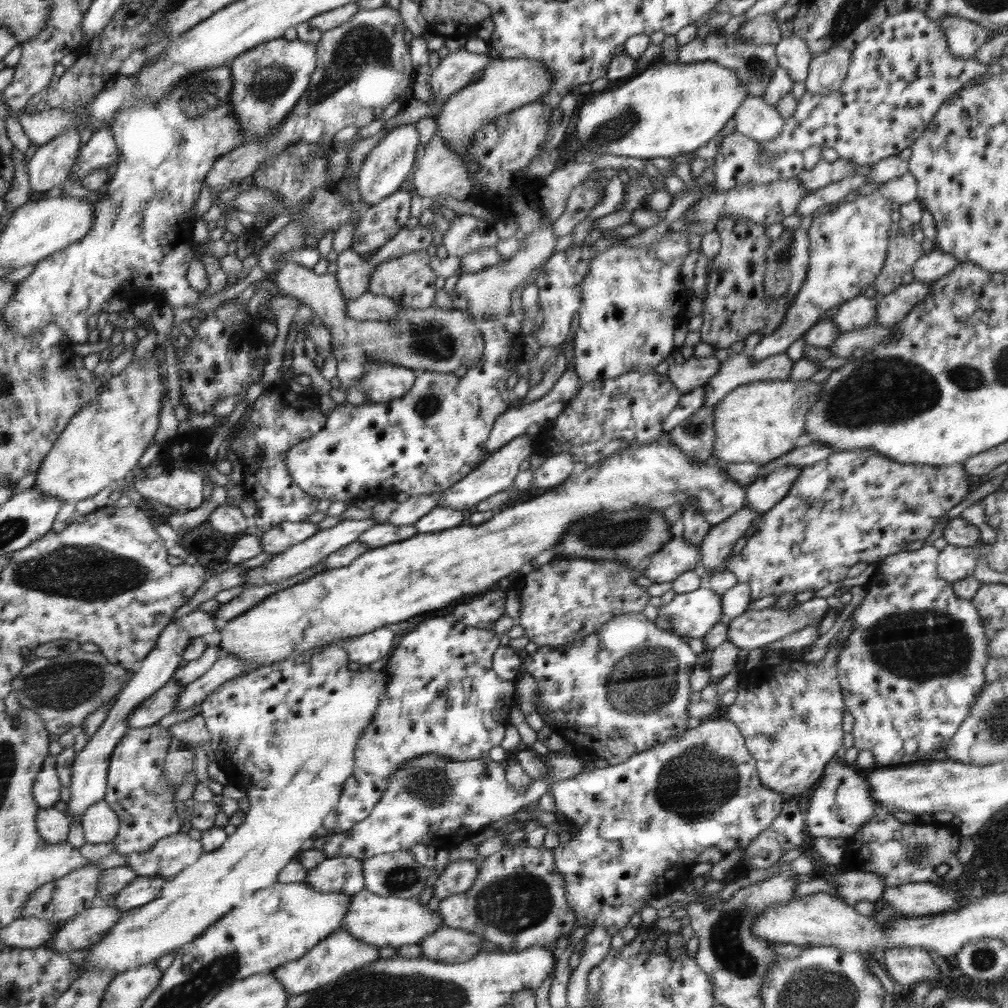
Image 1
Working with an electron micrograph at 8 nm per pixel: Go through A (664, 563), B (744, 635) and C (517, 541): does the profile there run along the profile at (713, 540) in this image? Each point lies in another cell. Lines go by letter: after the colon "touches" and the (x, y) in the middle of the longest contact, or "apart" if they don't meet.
A: touches (699, 557)
B: apart
C: touches (728, 517)

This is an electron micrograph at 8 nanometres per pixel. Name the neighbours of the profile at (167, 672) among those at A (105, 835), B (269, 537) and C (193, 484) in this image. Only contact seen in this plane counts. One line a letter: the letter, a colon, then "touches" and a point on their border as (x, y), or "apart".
A: touches (91, 806)
B: apart
C: apart

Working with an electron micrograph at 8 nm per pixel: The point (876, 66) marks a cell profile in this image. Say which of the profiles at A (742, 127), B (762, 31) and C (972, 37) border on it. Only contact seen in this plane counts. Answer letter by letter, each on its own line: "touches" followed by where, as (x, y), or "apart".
A: touches (777, 134)
B: apart
C: touches (947, 46)

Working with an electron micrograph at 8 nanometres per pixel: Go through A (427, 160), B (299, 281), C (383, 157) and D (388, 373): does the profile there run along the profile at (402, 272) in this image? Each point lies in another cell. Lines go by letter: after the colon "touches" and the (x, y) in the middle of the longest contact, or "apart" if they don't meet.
A: apart
B: touches (414, 307)
C: apart
D: apart

